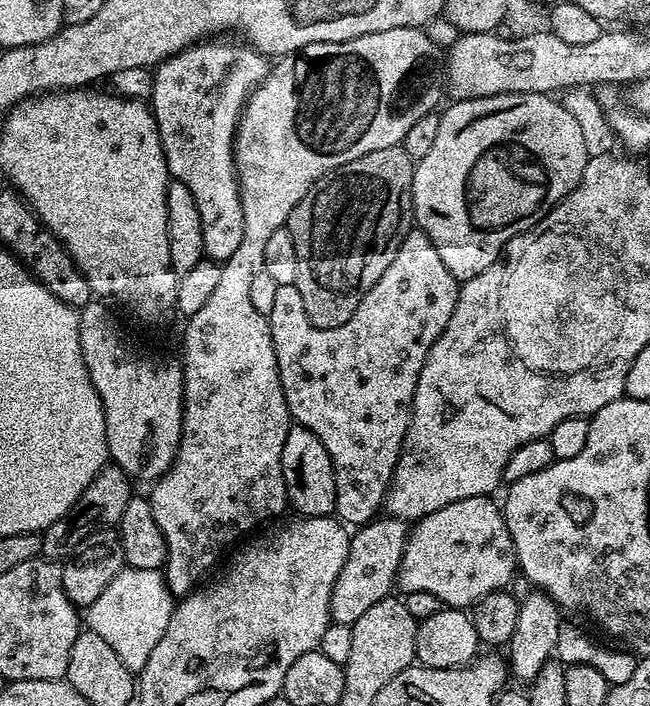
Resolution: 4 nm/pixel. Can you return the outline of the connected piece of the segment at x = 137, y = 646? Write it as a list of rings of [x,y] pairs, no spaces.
[[[124,566],[97,600],[86,608],[86,628],[103,638],[132,673],[139,674],[162,634],[166,634],[173,607],[174,597],[161,569],[138,570]]]

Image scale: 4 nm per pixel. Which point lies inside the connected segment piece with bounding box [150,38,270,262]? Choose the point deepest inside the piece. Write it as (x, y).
(198, 94)

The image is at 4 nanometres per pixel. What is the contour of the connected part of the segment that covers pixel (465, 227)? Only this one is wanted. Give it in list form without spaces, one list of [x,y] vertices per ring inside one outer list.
[[[507,92],[497,96],[486,98],[474,98],[473,100],[456,100],[448,109],[440,112],[438,122],[438,135],[430,145],[426,158],[415,161],[412,173],[412,214],[419,231],[424,232],[430,238],[430,242],[438,250],[438,258],[450,270],[450,274],[457,282],[463,282],[482,274],[491,264],[501,259],[503,250],[508,243],[517,239],[521,234],[529,232],[535,224],[547,216],[548,211],[556,204],[564,200],[578,186],[582,178],[582,170],[586,170],[586,162],[590,155],[588,140],[584,137],[584,128],[580,120],[568,108],[559,104],[559,99],[543,92]]]

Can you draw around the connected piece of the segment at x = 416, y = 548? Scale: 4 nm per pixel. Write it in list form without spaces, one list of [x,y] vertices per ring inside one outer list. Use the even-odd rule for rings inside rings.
[[[486,496],[462,498],[462,502],[450,502],[450,506],[442,506],[442,510],[434,510],[434,514],[415,521],[407,533],[404,557],[400,564],[398,588],[401,588],[401,593],[434,594],[441,605],[468,610],[491,592],[507,589],[512,575],[517,575],[518,572],[516,551],[501,505],[494,501],[495,499]]]

